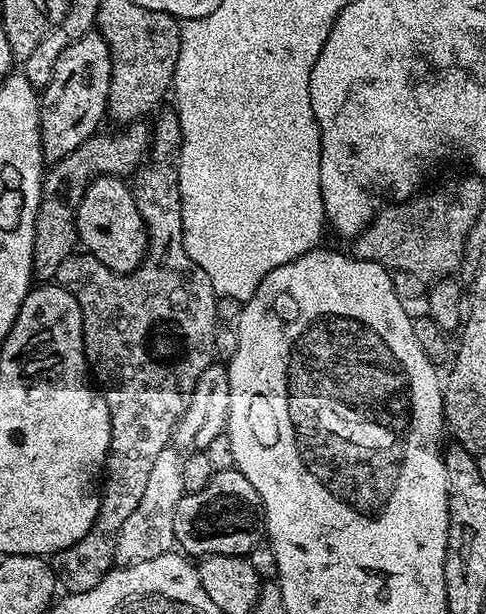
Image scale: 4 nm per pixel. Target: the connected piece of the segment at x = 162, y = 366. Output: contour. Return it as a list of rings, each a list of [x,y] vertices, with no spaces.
[[[177,112],[161,113],[152,121],[148,160],[132,177],[136,207],[140,207],[140,215],[146,221],[147,251],[142,266],[131,273],[113,273],[89,253],[78,251],[60,263],[60,271],[56,271],[53,278],[80,303],[86,363],[110,412],[110,456],[106,459],[104,492],[101,494],[102,502],[96,519],[92,527],[88,527],[88,535],[84,535],[84,539],[76,539],[72,547],[64,547],[64,551],[52,557],[57,584],[61,588],[63,585],[66,593],[92,591],[92,587],[96,587],[96,583],[103,581],[107,573],[115,568],[114,556],[120,527],[124,527],[128,515],[132,515],[132,511],[136,511],[136,506],[140,504],[156,455],[160,455],[160,451],[171,444],[174,429],[196,391],[200,375],[204,375],[208,366],[216,361],[214,324],[218,297],[212,287],[212,279],[204,275],[202,268],[190,258],[184,247],[182,200],[178,182],[182,128]]]

